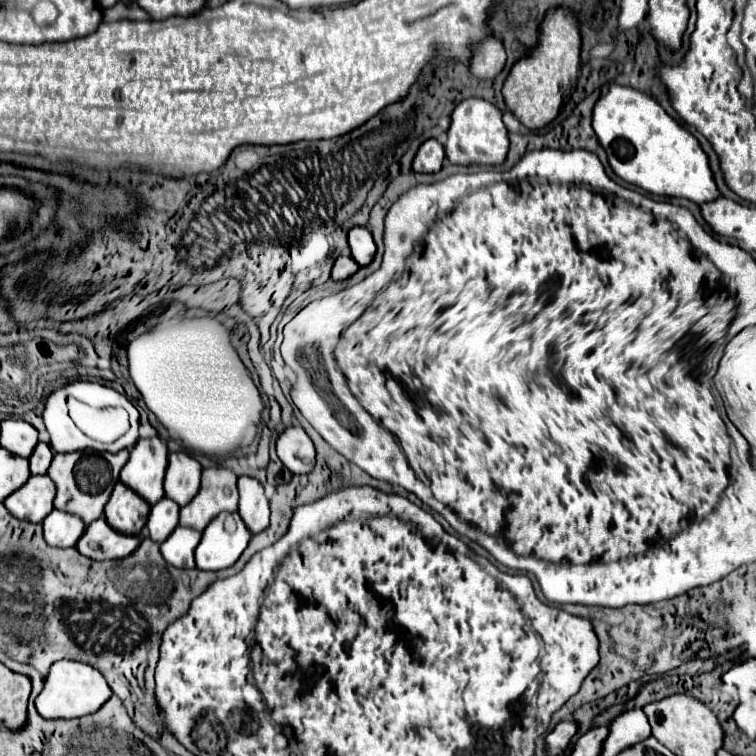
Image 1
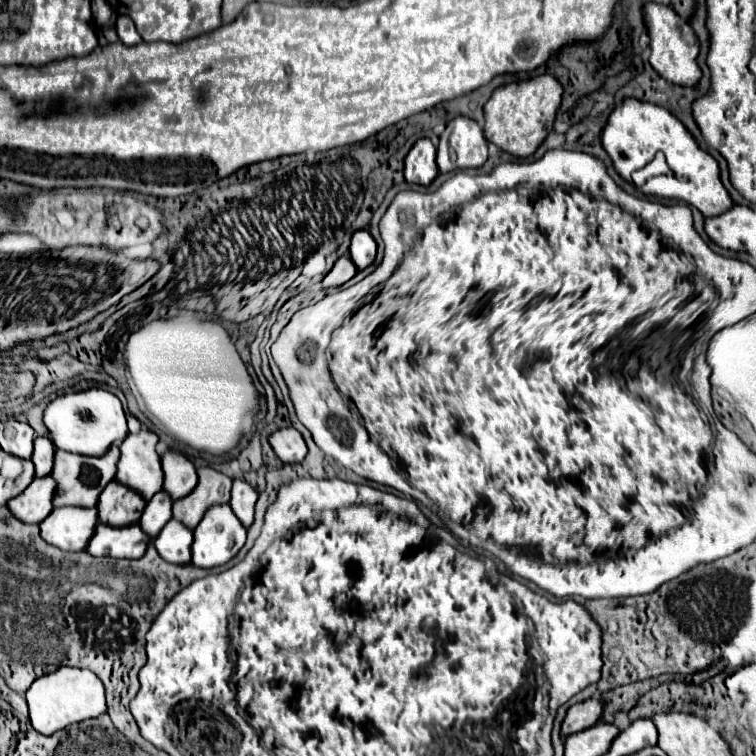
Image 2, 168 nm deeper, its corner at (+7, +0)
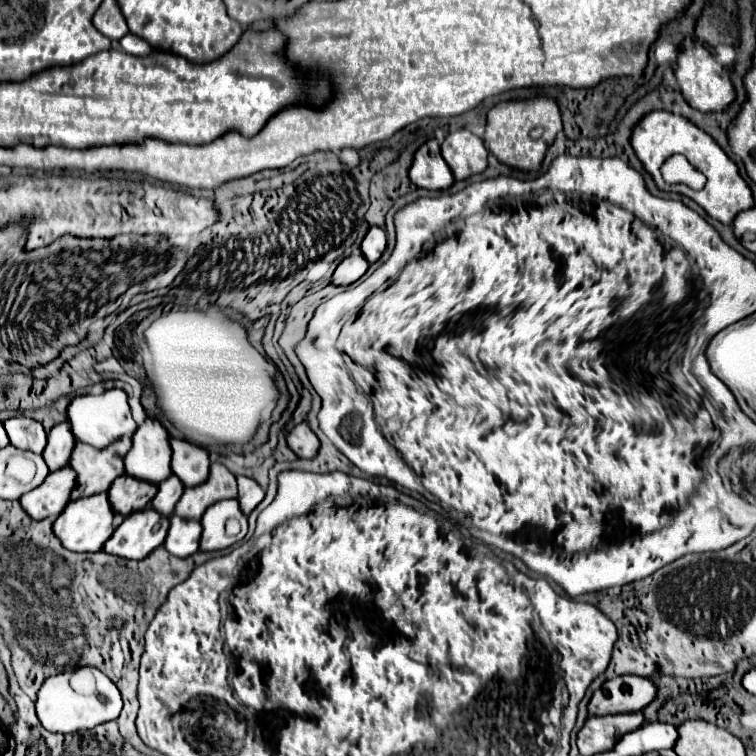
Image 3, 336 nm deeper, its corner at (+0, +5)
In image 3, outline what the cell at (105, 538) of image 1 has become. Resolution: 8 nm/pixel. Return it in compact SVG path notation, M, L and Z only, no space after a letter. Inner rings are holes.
M144 509L128 515L112 533L112 537L104 543L104 551L110 555L118 555L124 559L144 559L150 551L164 543L168 531L168 517L158 515L154 509Z

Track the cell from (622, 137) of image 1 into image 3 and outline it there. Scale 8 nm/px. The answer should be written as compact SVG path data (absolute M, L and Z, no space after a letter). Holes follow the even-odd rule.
M656 109L656 111L650 111L646 113L632 129L632 137L630 137L630 145L636 153L636 157L640 159L640 163L644 165L644 169L652 175L652 179L656 181L656 185L662 189L662 191L676 191L680 195L686 195L690 199L694 199L712 219L720 221L720 223L726 223L730 225L732 219L736 217L736 213L748 209L754 205L754 199L752 199L752 193L750 193L750 187L748 183L740 177L738 173L738 167L734 165L734 161L730 161L730 157L720 149L720 145L708 135L704 133L700 127L696 127L694 123L690 123L686 117L682 115L676 115L676 113L670 113L670 111L662 111L662 109ZM672 153L682 153L698 171L702 171L706 175L706 187L700 189L700 191L694 191L690 189L688 185L682 185L682 183L674 183L674 185L666 185L660 177L660 165L662 161L672 155Z

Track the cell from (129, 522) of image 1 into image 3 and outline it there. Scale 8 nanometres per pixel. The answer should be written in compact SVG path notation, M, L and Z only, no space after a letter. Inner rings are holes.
M122 475L110 485L108 499L110 499L112 509L118 515L126 517L130 513L146 509L148 503L154 499L156 491L158 491L158 487L148 481L140 481L130 475Z

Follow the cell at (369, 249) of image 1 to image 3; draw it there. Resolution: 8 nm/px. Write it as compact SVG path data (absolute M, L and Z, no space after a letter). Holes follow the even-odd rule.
M370 227L368 233L366 233L366 237L364 237L364 241L362 241L362 253L364 253L364 257L370 263L374 263L374 261L380 259L380 255L384 253L384 249L386 249L386 233L384 233L384 229Z

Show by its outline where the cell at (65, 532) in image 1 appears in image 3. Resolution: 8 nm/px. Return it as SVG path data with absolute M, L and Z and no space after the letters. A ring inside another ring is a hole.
M98 493L94 497L84 497L80 501L70 501L60 517L54 521L54 535L68 551L100 551L104 541L114 533L114 511L108 503L106 493Z

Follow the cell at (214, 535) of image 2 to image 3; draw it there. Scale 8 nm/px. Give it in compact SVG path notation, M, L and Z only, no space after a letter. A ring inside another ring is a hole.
M224 499L220 503L214 503L212 507L208 507L208 511L202 515L202 537L200 537L200 549L202 551L222 551L232 547L234 543L242 541L244 535L248 533L248 521L240 511L240 505L236 499ZM238 517L240 519L240 533L234 537L228 537L224 531L224 525L228 519Z

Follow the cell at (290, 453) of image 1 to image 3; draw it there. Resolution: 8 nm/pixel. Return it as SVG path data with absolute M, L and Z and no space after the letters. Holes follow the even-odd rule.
M306 423L296 425L296 427L288 433L286 441L288 441L288 447L290 447L298 457L302 457L302 459L312 459L312 457L316 455L318 447L320 447L318 437L310 431L310 427L308 427Z

